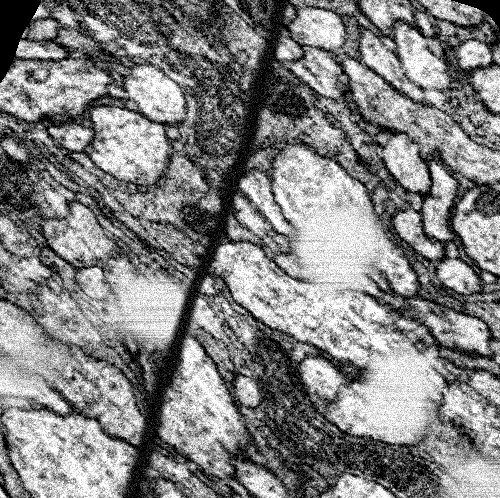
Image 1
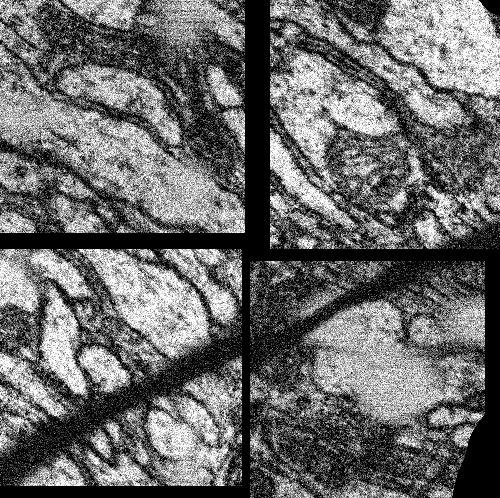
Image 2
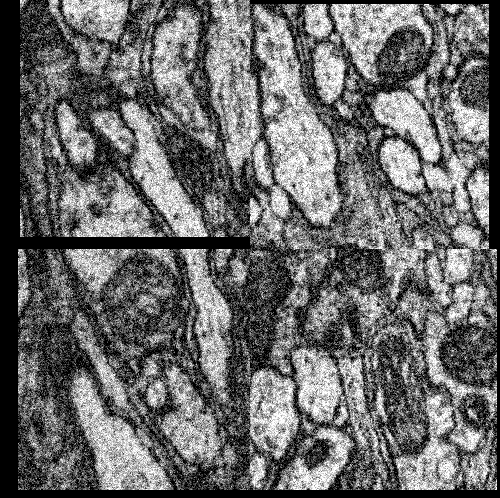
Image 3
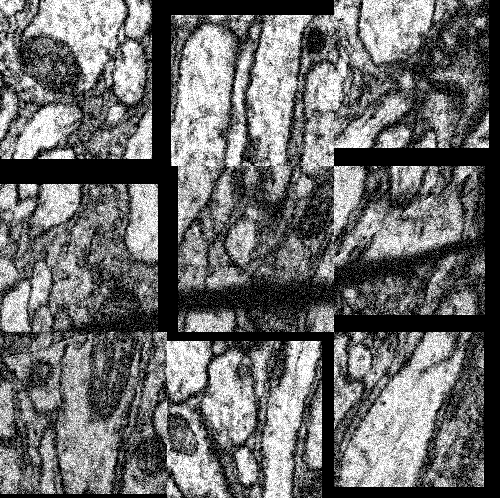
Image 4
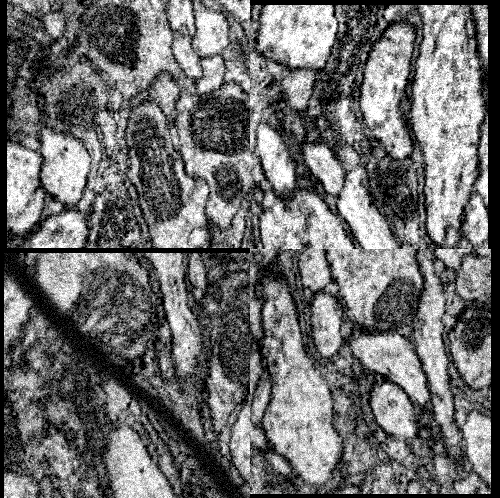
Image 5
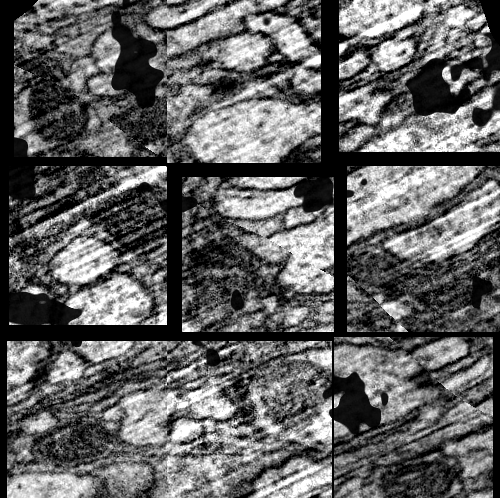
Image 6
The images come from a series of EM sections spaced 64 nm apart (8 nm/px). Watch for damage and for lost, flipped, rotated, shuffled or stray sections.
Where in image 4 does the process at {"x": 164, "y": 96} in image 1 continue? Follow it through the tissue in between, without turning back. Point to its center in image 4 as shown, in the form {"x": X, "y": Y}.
{"x": 187, "y": 347}

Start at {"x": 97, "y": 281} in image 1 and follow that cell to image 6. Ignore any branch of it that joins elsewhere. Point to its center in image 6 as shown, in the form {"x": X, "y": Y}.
{"x": 186, "y": 430}

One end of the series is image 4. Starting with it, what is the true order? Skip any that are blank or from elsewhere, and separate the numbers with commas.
4, 3, 5, 2, 6, 1

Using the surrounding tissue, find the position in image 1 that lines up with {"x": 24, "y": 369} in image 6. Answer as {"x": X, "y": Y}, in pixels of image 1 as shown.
{"x": 47, "y": 102}

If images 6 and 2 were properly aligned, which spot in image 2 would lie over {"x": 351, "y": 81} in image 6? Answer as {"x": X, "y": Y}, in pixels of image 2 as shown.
{"x": 68, "y": 256}

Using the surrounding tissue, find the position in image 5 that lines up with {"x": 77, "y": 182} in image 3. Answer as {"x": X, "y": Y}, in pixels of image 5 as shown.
{"x": 279, "y": 214}

